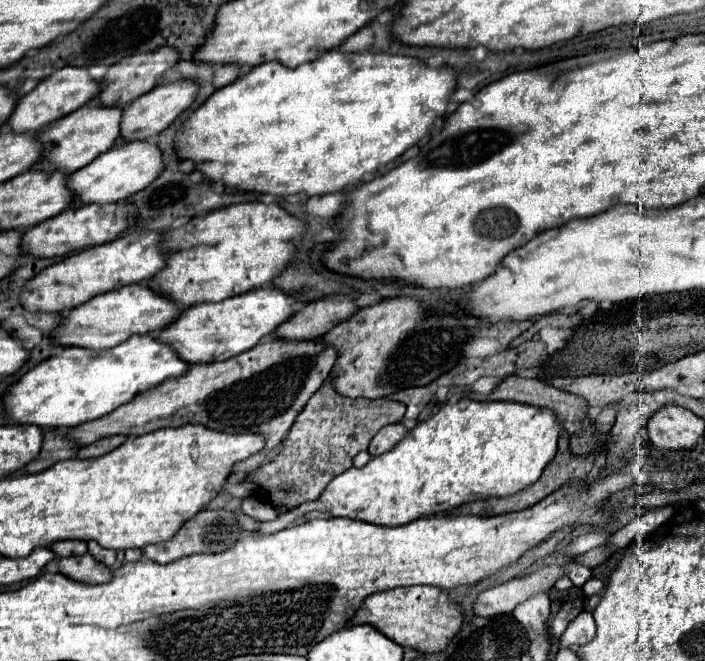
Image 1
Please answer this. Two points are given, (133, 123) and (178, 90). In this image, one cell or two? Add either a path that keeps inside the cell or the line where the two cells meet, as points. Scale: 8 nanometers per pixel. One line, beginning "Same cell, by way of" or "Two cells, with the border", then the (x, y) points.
Same cell, by way of (168, 102)

